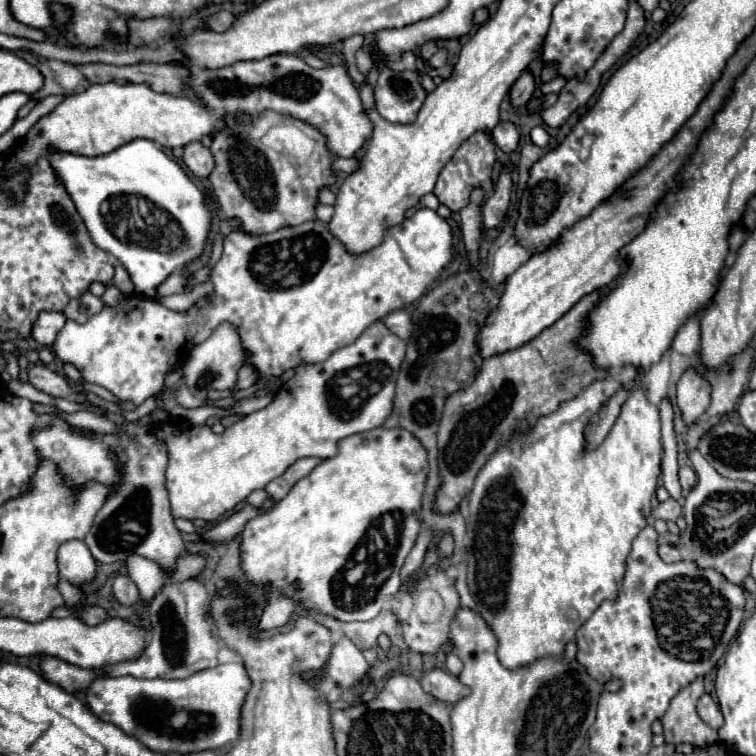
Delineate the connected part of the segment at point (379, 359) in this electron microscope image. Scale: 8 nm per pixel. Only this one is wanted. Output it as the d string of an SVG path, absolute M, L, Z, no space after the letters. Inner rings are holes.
M366 327L354 343L336 349L324 363L296 367L296 375L278 389L268 407L242 417L220 435L206 425L194 427L182 419L154 423L154 435L168 451L166 489L172 515L218 521L254 489L280 477L296 459L328 459L336 455L340 439L380 427L392 413L404 351L404 341L388 327ZM334 407L346 407L346 419Z

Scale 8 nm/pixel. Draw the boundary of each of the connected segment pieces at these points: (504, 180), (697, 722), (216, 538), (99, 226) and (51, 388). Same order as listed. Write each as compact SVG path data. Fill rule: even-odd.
M504 169L496 183L494 195L488 197L482 207L486 229L496 229L502 223L502 219L510 207L510 187L512 187L512 173L510 173L510 169Z
M704 677L694 679L688 687L682 687L672 699L664 723L664 737L668 743L694 743L696 747L708 747L718 741L718 733L704 723L696 713L696 703L704 693Z
M266 499L266 503L262 503L260 507L254 507L250 503L246 503L240 511L236 511L234 515L230 515L224 521L218 521L212 529L208 529L206 533L200 535L202 541L208 543L224 543L224 541L232 541L232 539L240 539L240 531L244 529L244 525L254 519L256 515L262 515L264 511L268 511L272 507L272 499Z
M134 139L116 151L98 157L50 149L50 163L56 175L60 175L60 183L64 183L68 195L72 195L92 241L100 249L118 257L130 273L138 295L154 297L156 287L170 273L182 269L202 253L210 231L210 211L204 205L200 189L154 141ZM132 195L142 195L152 203L154 221L150 225L146 223L138 235L126 229L132 219L132 211L128 207L128 197Z
M36 363L30 367L28 371L28 383L34 385L38 391L44 391L52 397L64 397L70 401L86 401L84 395L78 395L72 391L72 387L68 385L68 381L60 375L56 375L54 371L50 371L46 365Z

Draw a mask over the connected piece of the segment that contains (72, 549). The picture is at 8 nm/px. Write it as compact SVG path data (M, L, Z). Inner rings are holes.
M84 541L62 543L58 547L56 561L60 577L76 585L84 585L96 573L96 561L92 559L92 553L88 551L88 545Z

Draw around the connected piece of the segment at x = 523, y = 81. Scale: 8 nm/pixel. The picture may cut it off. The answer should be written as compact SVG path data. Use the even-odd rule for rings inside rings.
M524 71L518 77L518 81L512 85L512 89L510 89L510 101L512 101L512 105L520 107L520 105L528 103L530 95L534 93L534 89L536 89L536 81L534 81L532 73L530 71Z

